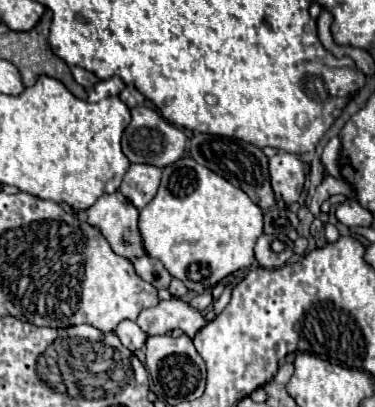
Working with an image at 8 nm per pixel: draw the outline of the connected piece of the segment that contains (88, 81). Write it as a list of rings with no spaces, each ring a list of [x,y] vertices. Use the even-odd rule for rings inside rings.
[[[72,68],[72,74],[74,74],[74,80],[76,80],[80,86],[84,86],[86,90],[92,88],[92,86],[98,82],[98,78],[96,78],[92,72],[84,70],[84,68]]]

